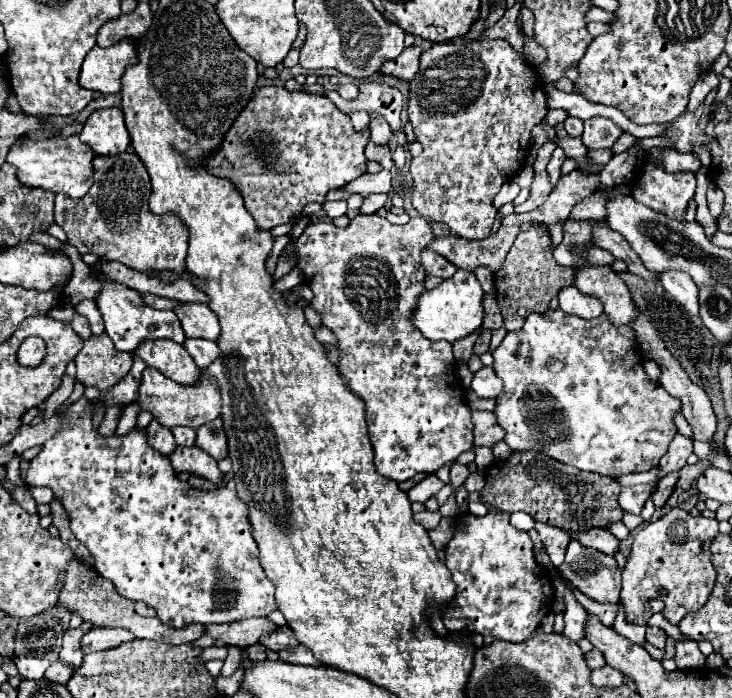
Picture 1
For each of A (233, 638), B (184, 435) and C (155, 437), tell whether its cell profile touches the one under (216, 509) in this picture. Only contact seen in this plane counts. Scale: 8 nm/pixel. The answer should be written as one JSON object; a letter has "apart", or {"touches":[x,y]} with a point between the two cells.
{"A":{"touches":[256,617]},"B":"apart","C":{"touches":[151,447]}}

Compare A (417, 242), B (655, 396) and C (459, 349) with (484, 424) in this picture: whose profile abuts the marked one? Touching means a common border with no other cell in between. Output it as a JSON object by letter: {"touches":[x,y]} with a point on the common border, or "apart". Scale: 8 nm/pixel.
{"A":{"touches":[473,428]},"B":{"touches":[499,424]},"C":"apart"}

